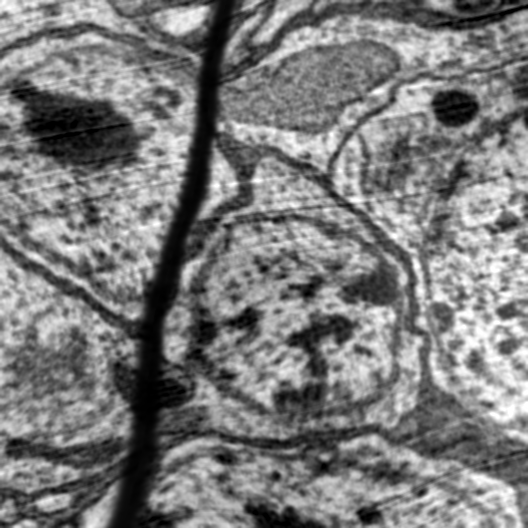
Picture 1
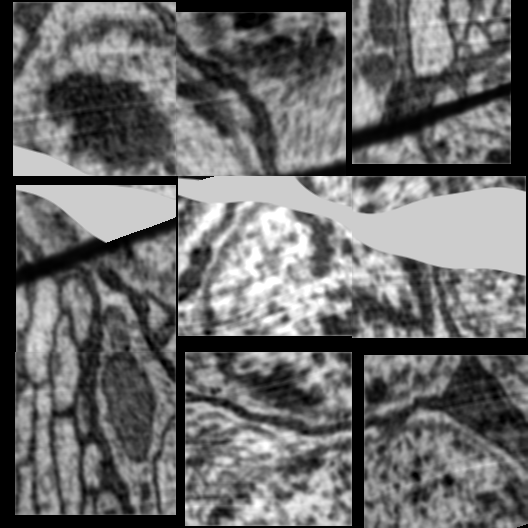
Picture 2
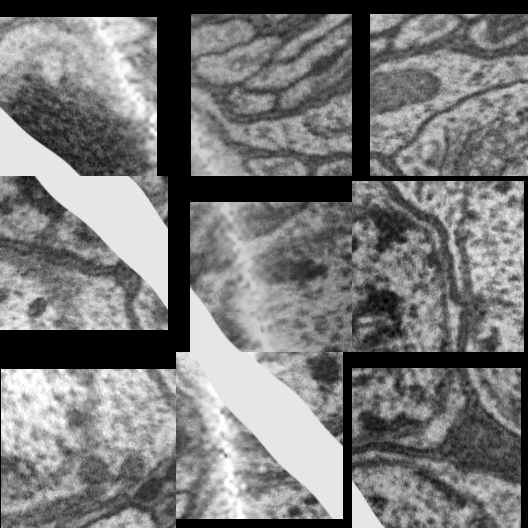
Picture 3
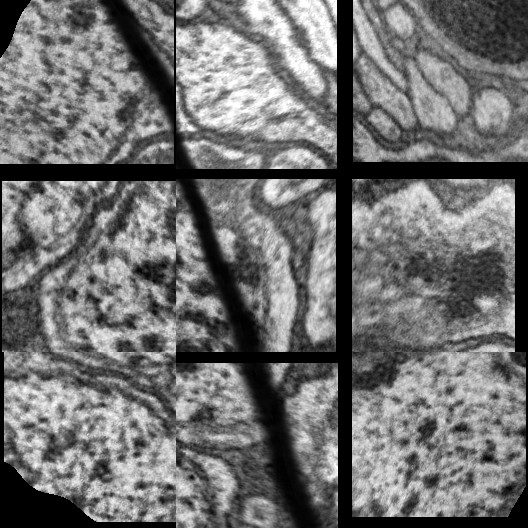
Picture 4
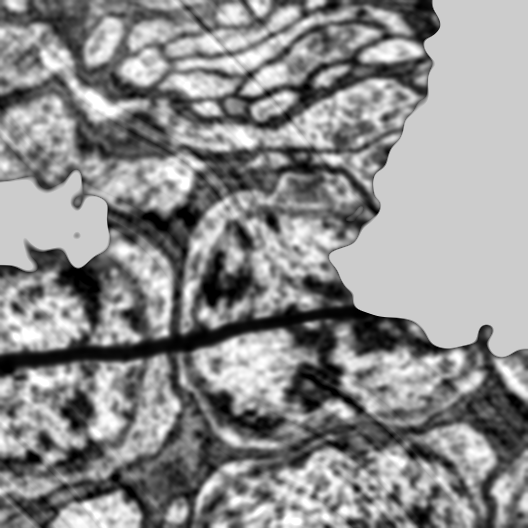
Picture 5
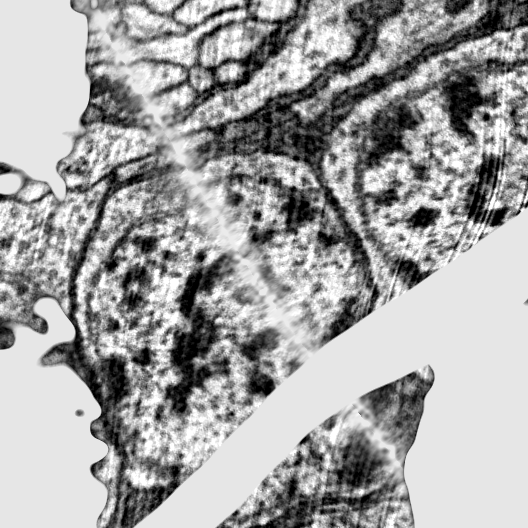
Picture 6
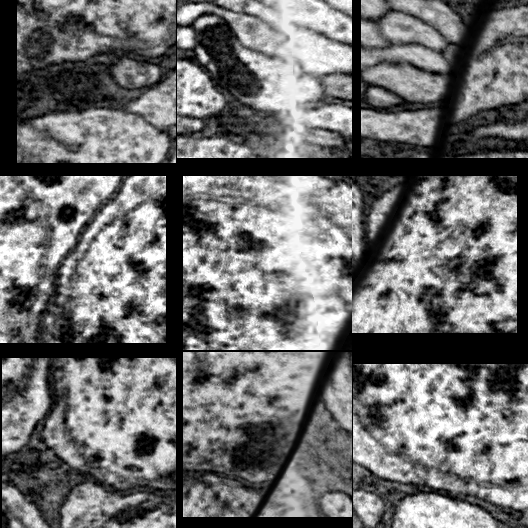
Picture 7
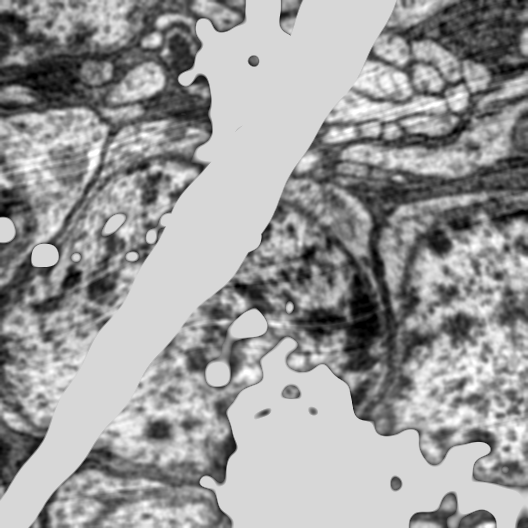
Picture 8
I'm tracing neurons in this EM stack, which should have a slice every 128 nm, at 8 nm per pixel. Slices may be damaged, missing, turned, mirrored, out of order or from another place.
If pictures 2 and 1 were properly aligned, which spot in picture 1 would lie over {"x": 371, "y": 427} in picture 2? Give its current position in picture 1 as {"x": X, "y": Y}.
{"x": 425, "y": 297}

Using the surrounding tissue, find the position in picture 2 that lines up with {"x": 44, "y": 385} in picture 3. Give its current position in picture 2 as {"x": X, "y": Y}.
{"x": 323, "y": 40}

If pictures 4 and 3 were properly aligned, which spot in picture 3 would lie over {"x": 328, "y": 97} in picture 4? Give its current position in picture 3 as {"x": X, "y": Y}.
{"x": 298, "y": 104}

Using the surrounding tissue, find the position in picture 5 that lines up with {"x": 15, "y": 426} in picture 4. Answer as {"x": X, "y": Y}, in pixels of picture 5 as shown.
{"x": 424, "y": 507}

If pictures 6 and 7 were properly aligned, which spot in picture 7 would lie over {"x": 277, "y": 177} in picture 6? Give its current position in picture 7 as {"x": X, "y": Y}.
{"x": 342, "y": 219}

